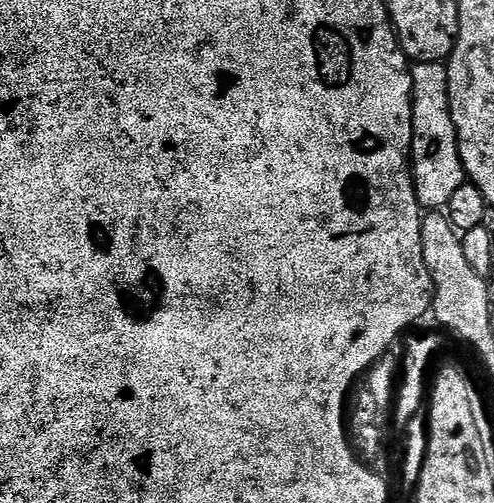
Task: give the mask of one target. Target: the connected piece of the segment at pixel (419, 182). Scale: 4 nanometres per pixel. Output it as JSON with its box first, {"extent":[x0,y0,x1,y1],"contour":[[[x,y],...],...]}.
{"extent":[411,62,465,209],"contour":[[[446,62],[411,63],[411,178],[415,180],[415,196],[423,209],[446,208],[449,197],[465,181],[463,162],[459,156],[457,129],[453,125],[453,113],[449,109],[449,73]]]}

